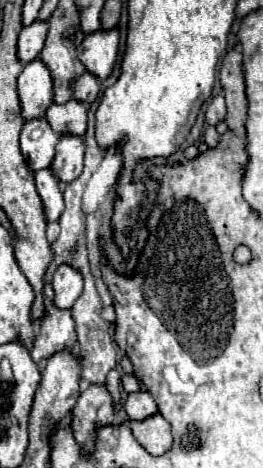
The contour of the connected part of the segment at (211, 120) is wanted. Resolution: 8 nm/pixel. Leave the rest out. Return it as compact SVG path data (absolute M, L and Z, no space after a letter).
M215 96L213 102L207 108L207 124L209 126L217 126L221 120L225 120L227 116L227 106L225 106L225 98L223 96Z

